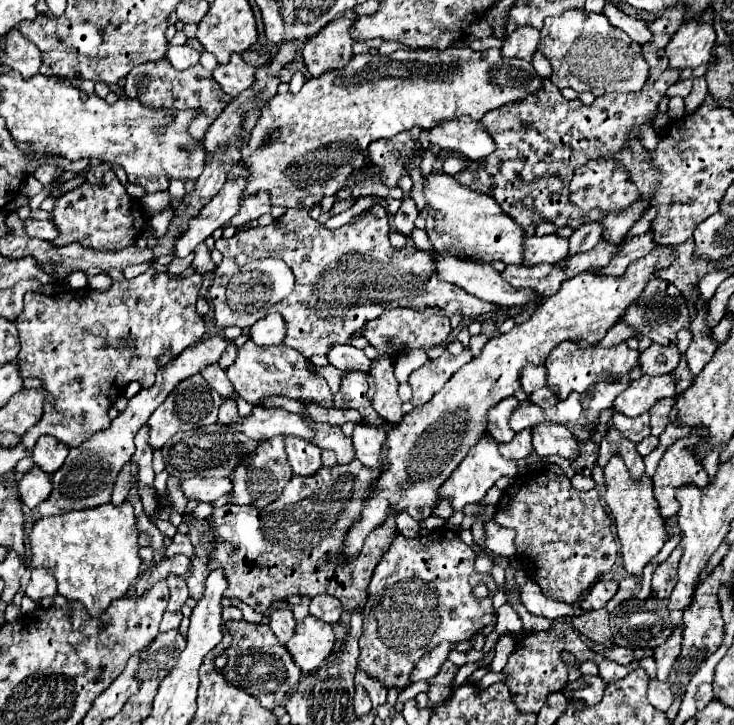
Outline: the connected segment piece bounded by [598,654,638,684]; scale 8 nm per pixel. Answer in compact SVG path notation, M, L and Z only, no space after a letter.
M598 654L598 676L600 676L606 684L612 684L612 682L616 682L616 680L622 680L624 676L628 676L628 672L636 670L636 666L638 666L638 662L632 662L632 664L628 664L628 666L620 666L620 664L616 664L616 662L612 662L612 660L606 660L604 656Z

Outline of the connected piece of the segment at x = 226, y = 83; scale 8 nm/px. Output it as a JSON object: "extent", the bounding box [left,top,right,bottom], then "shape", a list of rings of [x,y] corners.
{"extent":[214,54,256,96],"shape":[[[232,54],[228,64],[220,64],[214,70],[214,78],[228,96],[238,96],[242,90],[246,90],[254,84],[256,68],[248,62],[244,62],[240,54]]]}

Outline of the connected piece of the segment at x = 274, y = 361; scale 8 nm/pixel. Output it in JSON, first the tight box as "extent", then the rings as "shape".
{"extent":[226,340,334,408],"shape":[[[248,340],[242,348],[238,348],[236,362],[226,370],[228,380],[234,384],[234,390],[244,398],[248,404],[258,406],[264,398],[270,396],[286,396],[292,400],[306,404],[318,404],[324,408],[334,408],[334,398],[326,380],[320,374],[310,374],[306,358],[288,346],[256,346]]]}

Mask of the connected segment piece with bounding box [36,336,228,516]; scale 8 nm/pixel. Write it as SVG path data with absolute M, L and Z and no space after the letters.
M212 336L208 340L194 344L192 348L186 348L176 360L172 360L172 364L166 364L164 368L160 368L160 372L156 374L156 382L150 388L140 390L134 398L130 398L128 406L112 420L110 428L106 428L104 432L96 432L96 436L90 436L88 440L84 440L84 444L70 450L62 468L52 474L54 490L50 498L44 504L40 504L36 510L42 516L54 516L54 514L70 512L70 510L84 510L84 508L96 508L100 504L108 504L112 498L112 488L114 488L118 472L124 468L124 464L128 464L128 460L132 460L136 432L146 424L150 414L164 402L164 398L176 388L180 380L196 372L202 372L204 364L218 362L226 346L228 342L224 338Z

